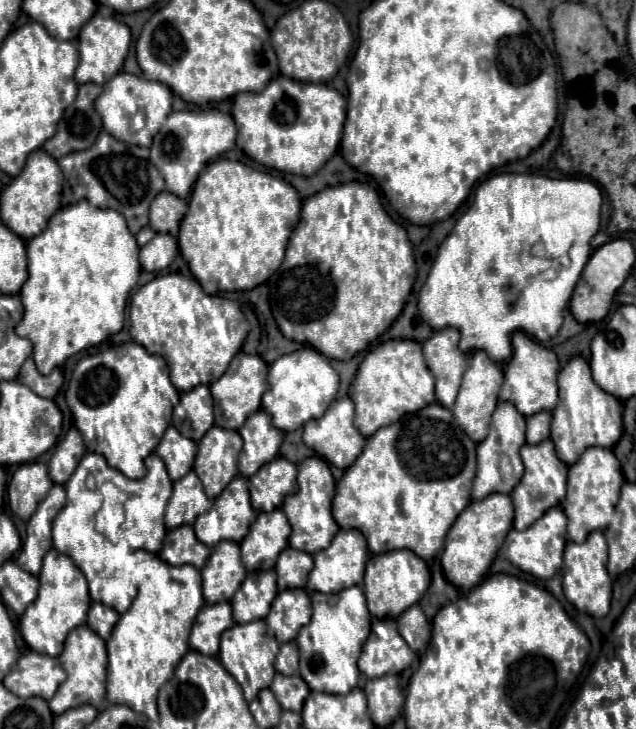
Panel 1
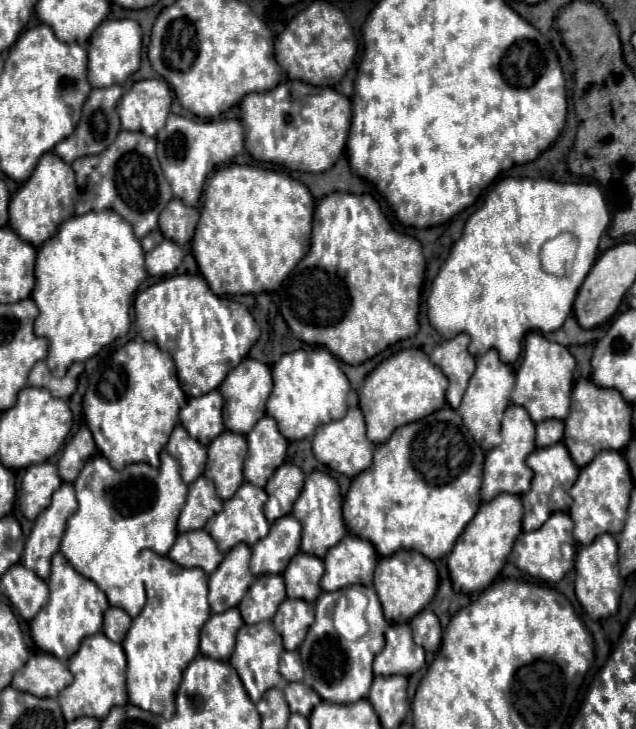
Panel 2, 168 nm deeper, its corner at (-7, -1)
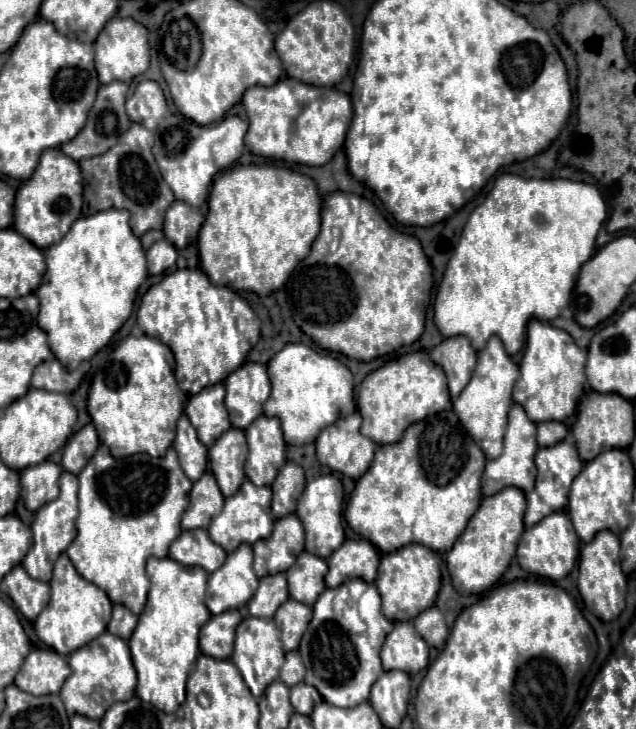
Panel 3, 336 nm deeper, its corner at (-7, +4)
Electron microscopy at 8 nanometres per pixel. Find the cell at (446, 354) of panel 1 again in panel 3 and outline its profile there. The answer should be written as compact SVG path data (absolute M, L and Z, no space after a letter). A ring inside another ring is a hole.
M466 336L446 338L430 350L430 358L446 372L450 396L456 400L476 366L476 352L470 346L470 340Z

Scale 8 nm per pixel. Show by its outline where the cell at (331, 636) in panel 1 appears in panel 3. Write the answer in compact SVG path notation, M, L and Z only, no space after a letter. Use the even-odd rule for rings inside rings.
M370 584L364 594L364 616L362 616L362 620L366 622L368 628L364 634L350 636L334 620L334 612L332 612L334 596L336 596L336 590L332 590L332 588L326 588L318 596L318 600L314 604L314 618L308 624L306 634L302 636L298 652L308 670L304 682L314 686L326 702L330 702L334 706L342 706L342 708L352 708L352 706L358 706L360 702L368 700L370 686L382 674L380 648L384 644L390 622L382 614L380 594L378 594L376 586Z

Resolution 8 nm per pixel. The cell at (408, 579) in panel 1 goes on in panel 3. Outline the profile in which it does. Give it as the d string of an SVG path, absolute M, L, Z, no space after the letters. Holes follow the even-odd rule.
M408 544L392 554L384 554L378 568L376 588L382 596L382 612L388 620L416 618L422 610L434 606L436 594L440 590L440 568L436 554L418 544Z

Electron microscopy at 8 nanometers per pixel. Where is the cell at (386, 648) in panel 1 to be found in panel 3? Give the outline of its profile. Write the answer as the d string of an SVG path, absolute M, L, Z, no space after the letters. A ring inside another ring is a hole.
M396 622L380 652L384 670L416 674L428 666L428 646L418 638L412 622Z

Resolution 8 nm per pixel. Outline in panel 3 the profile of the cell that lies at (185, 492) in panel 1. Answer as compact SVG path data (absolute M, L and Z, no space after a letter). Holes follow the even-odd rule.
M206 470L190 490L190 506L182 516L182 530L206 528L210 524L210 518L222 512L222 504L224 496L214 480L214 474Z

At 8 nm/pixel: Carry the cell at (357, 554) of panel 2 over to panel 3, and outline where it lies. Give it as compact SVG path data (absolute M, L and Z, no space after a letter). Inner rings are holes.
M346 540L328 558L326 586L336 588L346 578L362 578L374 582L380 562L380 550L366 540Z

